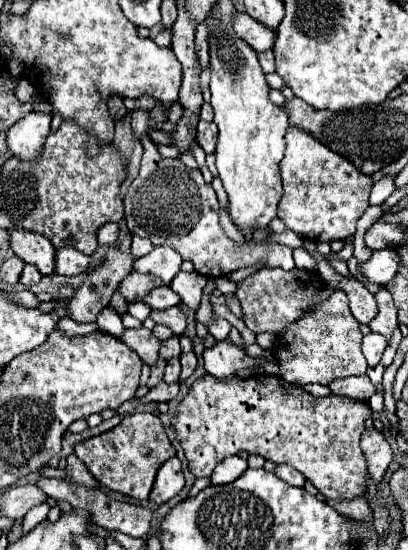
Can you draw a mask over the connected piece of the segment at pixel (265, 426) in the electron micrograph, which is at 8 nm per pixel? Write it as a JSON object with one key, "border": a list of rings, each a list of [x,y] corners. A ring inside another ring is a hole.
{"border":[[[205,375],[195,381],[191,391],[179,403],[175,431],[189,461],[189,471],[195,477],[211,477],[217,463],[225,457],[247,451],[271,459],[273,463],[287,463],[295,467],[325,495],[327,501],[351,501],[367,491],[367,459],[359,447],[367,417],[369,407],[361,401],[339,395],[313,397],[305,389],[293,387],[275,375],[229,379],[229,383],[221,383],[219,379]]]}

